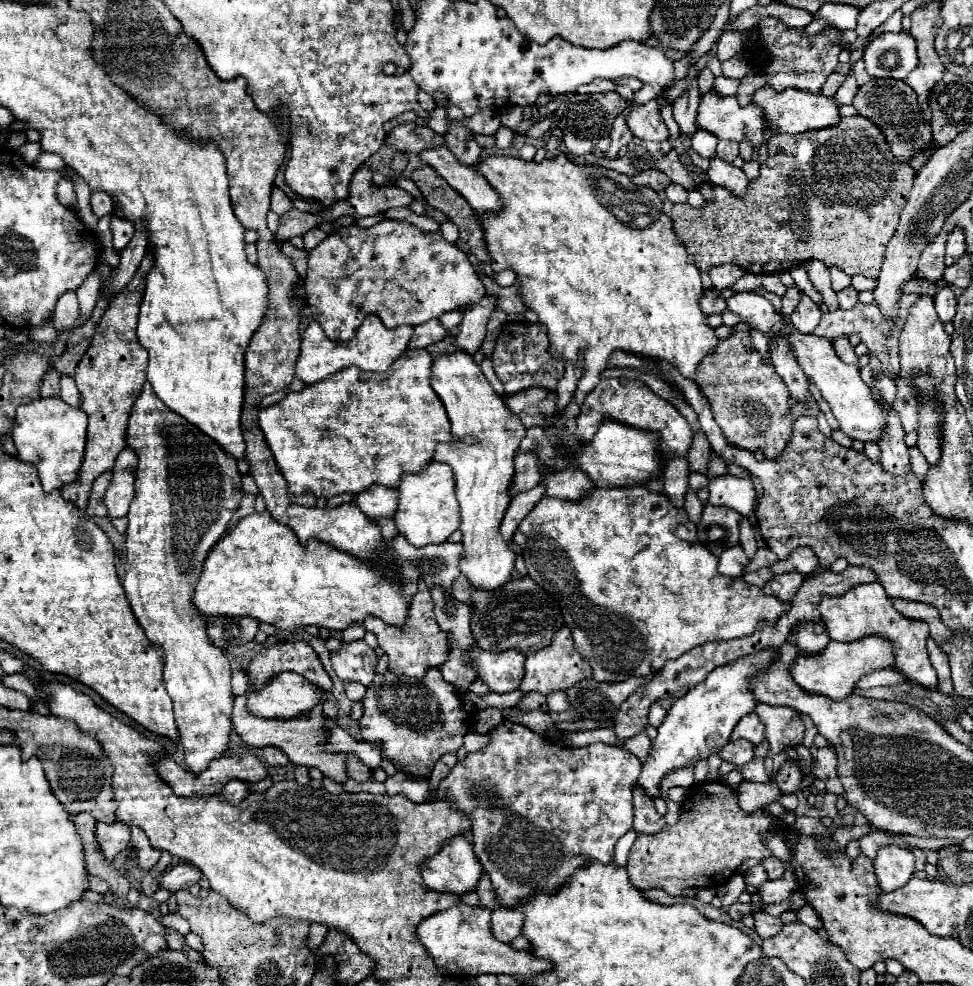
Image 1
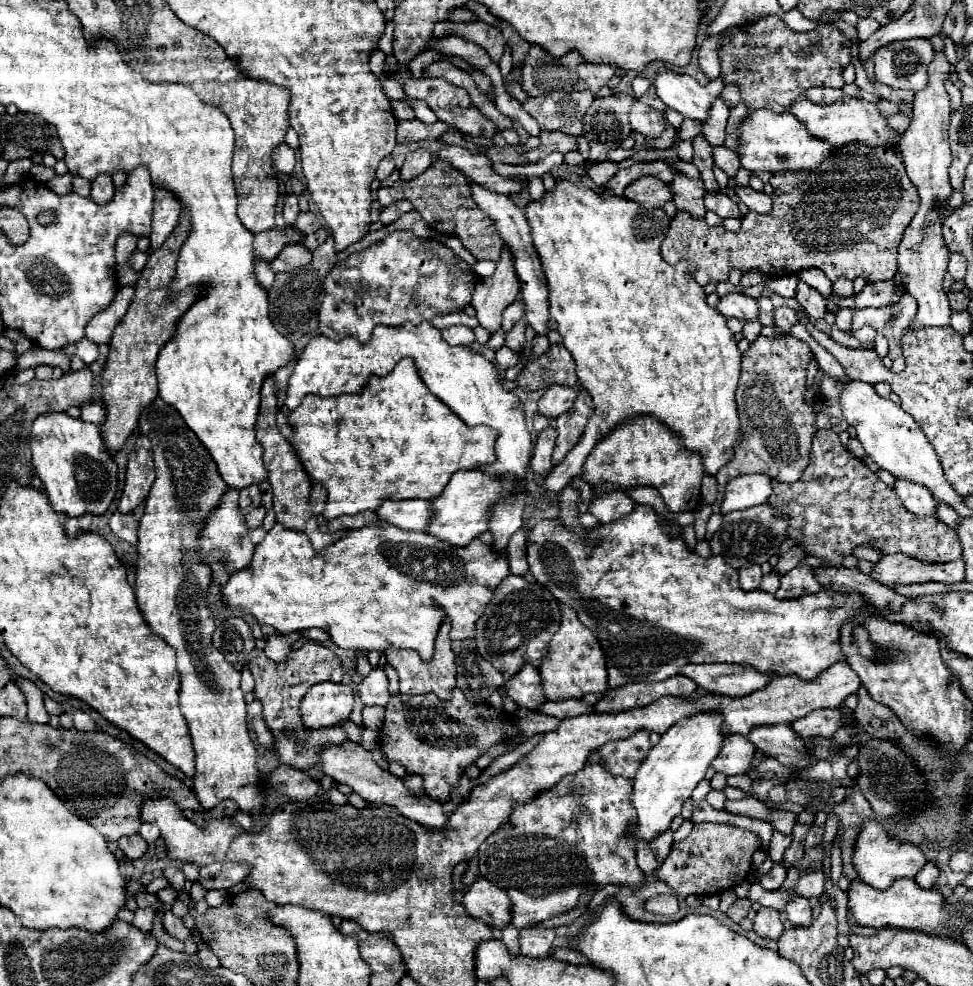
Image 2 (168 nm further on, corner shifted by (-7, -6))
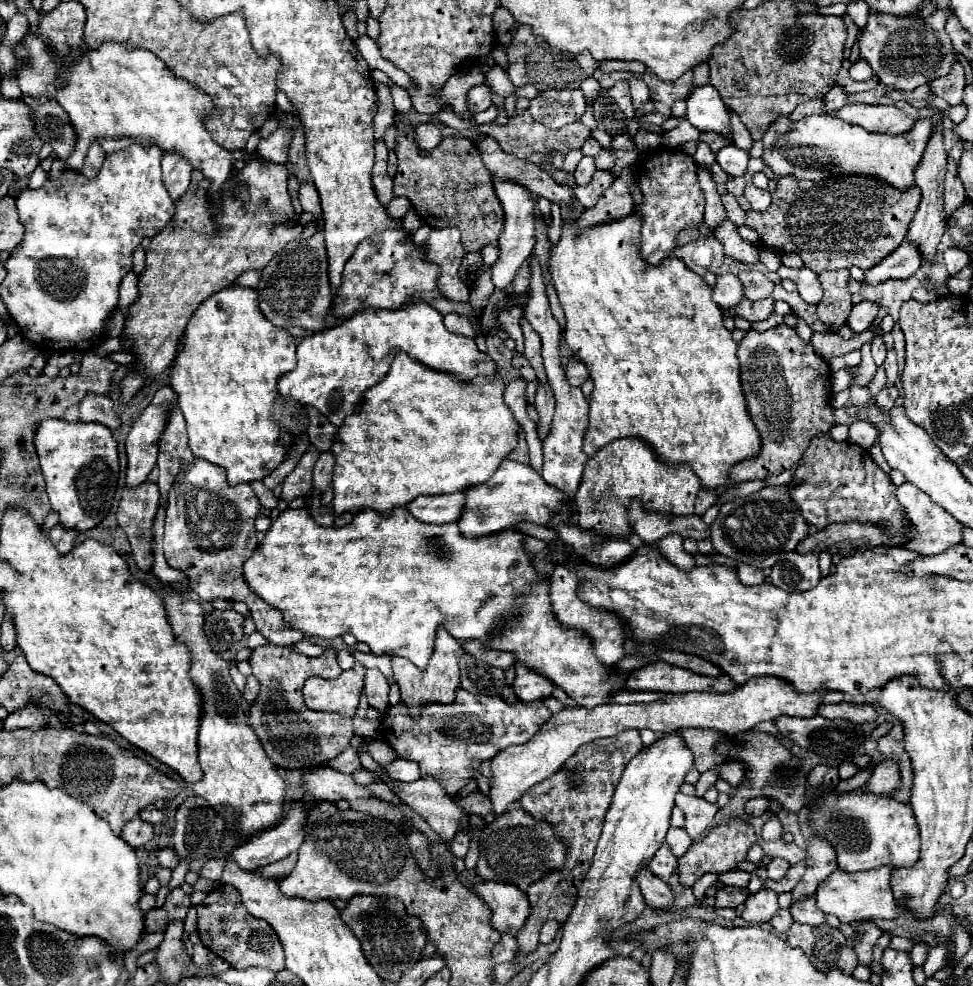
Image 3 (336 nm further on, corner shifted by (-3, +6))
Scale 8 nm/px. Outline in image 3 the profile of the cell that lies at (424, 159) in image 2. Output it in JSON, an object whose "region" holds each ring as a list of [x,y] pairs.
{"region":[[[419,124],[417,126],[417,138],[425,150],[435,148],[441,142],[441,130],[437,124]]]}

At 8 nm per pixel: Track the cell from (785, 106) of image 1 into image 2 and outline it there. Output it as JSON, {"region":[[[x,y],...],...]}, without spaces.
{"region":[[[799,96],[797,100],[791,102],[787,110],[807,128],[811,136],[831,146],[841,146],[847,142],[865,142],[867,146],[883,146],[883,144],[897,144],[901,138],[899,132],[887,126],[883,114],[877,110],[875,104],[857,96],[843,96],[833,104],[817,104],[811,102],[807,96]]]}

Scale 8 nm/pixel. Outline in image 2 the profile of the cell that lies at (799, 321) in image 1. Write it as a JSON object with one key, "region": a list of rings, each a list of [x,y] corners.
{"region":[[[799,282],[799,286],[797,286],[797,296],[795,296],[795,298],[799,300],[799,304],[805,308],[805,312],[807,312],[813,320],[823,320],[827,308],[825,308],[823,296],[821,296],[815,288],[807,286],[805,282]]]}

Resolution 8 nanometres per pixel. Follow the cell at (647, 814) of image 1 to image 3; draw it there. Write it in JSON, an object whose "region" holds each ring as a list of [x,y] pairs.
{"region":[[[663,844],[663,848],[659,848],[659,852],[653,856],[653,860],[651,860],[651,864],[649,864],[649,870],[651,870],[655,876],[659,876],[661,880],[669,882],[671,874],[675,872],[675,868],[677,868],[677,858],[671,854],[669,846]]]}

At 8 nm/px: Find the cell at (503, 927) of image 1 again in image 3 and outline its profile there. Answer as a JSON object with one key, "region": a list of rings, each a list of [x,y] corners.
{"region":[[[549,920],[547,924],[543,924],[543,928],[541,928],[541,944],[549,944],[549,942],[553,942],[555,940],[555,936],[557,936],[557,932],[559,932],[559,922],[555,922],[555,920]]]}

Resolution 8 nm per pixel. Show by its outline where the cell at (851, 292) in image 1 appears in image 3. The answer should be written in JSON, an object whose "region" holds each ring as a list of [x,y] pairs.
{"region":[[[903,242],[893,254],[883,258],[877,266],[865,272],[865,280],[869,284],[879,284],[891,278],[909,278],[921,266],[921,252],[917,244]]]}

